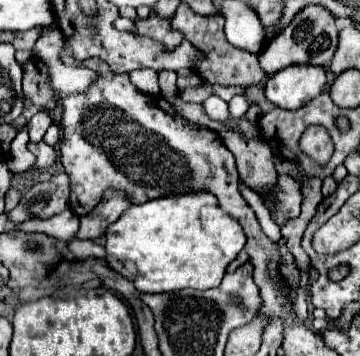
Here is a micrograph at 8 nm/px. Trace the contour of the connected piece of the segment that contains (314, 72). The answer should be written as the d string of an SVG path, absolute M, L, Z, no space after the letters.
M298 63L270 77L266 97L282 109L296 109L322 93L326 85L326 67Z

